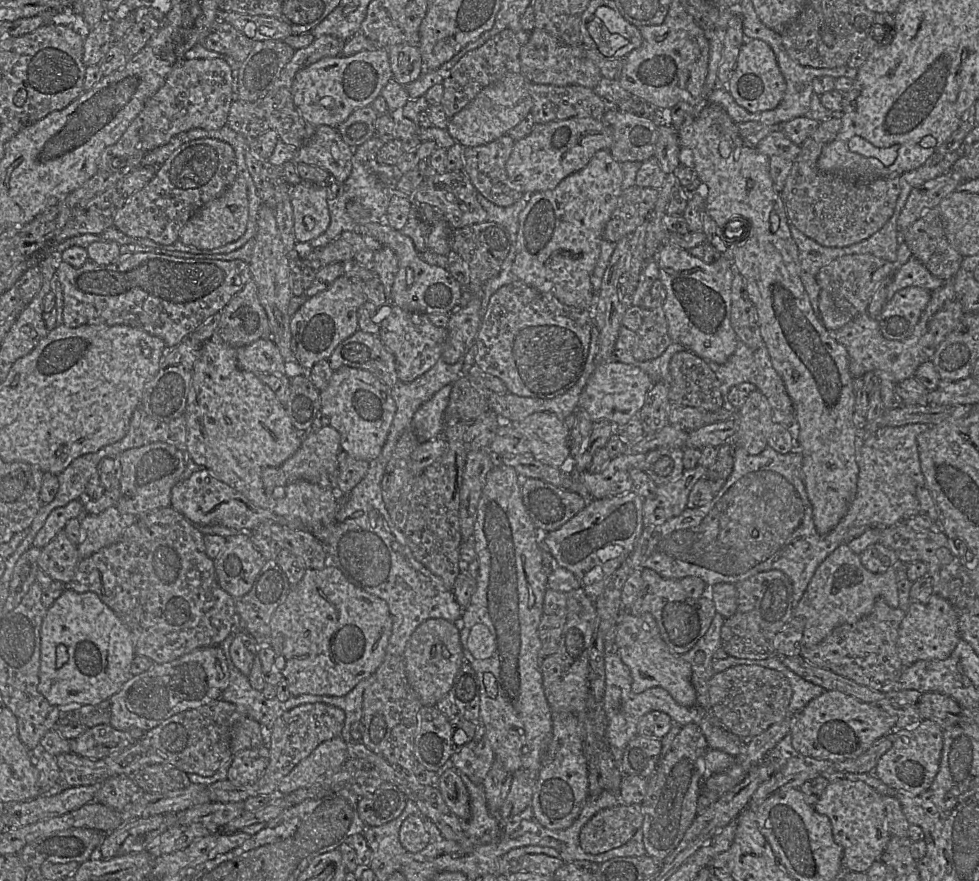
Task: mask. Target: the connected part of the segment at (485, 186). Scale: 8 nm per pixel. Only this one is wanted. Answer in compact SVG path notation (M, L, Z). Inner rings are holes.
M504 135L484 145L463 148L464 173L484 198L500 207L509 207L516 201L525 198L524 194L509 181L506 172L506 163L514 144L515 140L510 135Z

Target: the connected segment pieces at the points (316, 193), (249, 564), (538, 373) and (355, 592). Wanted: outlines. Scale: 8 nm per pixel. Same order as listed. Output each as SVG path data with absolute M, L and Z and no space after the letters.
M302 180L291 187L294 234L300 243L310 242L330 225L328 194L322 184Z
M247 532L227 537L223 550L214 560L219 585L235 600L249 592L264 563L265 559L254 547Z
M515 280L490 298L476 338L476 366L484 375L501 379L512 394L542 399L561 396L584 372L594 324L592 314L592 308L565 305L553 295Z
M327 564L322 569L306 568L302 579L295 585L290 585L284 600L277 606L270 618L270 645L276 657L282 657L284 667L282 675L288 682L291 696L315 695L335 696L347 695L359 682L368 678L378 669L386 655L386 647L392 630L392 619L385 600L373 595L350 582L337 567Z

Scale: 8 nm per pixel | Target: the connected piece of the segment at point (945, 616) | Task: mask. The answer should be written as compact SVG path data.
M932 594L924 602L911 602L898 632L897 654L903 668L917 661L945 660L961 640L957 615L944 598Z

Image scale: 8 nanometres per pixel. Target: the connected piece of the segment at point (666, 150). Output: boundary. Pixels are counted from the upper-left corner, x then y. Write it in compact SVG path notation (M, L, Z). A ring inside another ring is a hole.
M660 125L655 157L665 174L672 174L680 167L681 150L678 130L672 125Z

